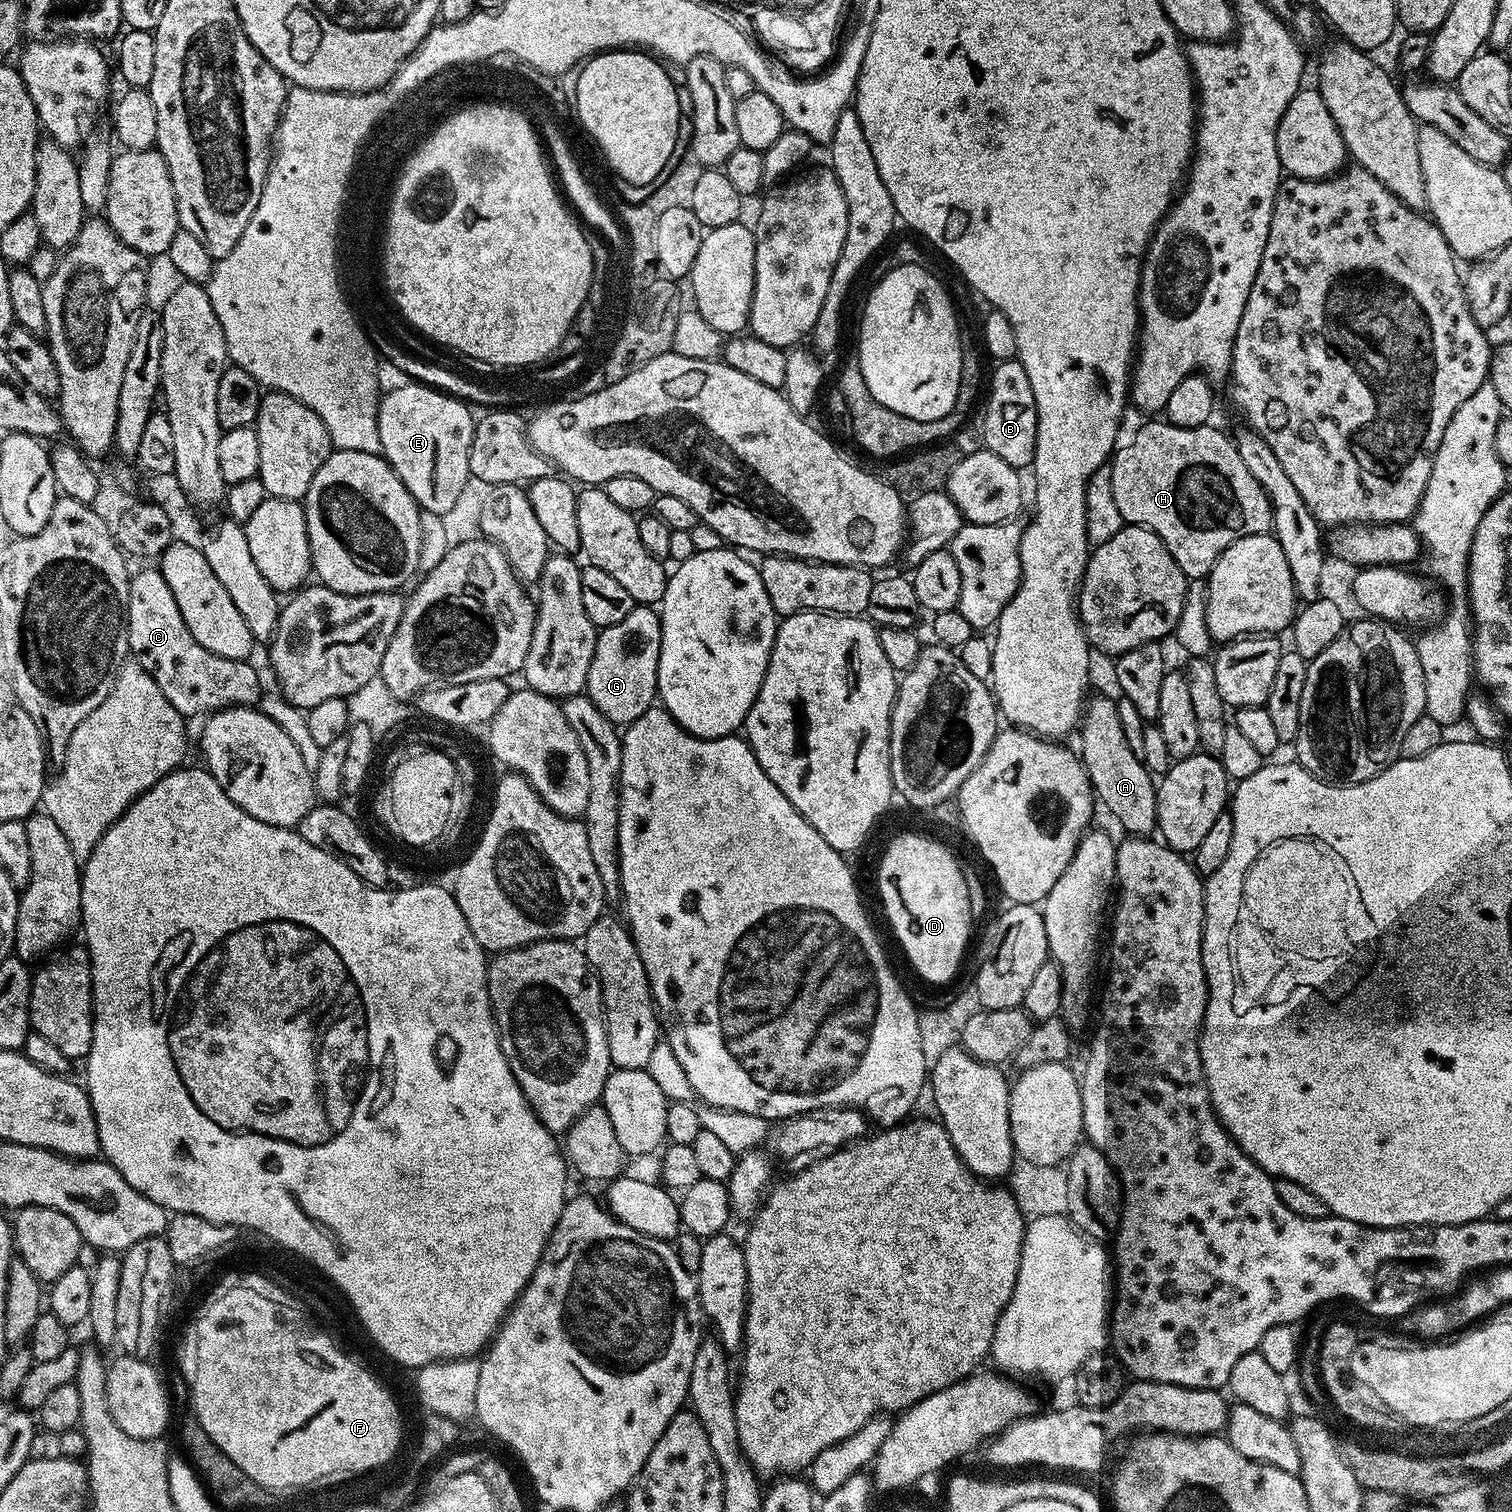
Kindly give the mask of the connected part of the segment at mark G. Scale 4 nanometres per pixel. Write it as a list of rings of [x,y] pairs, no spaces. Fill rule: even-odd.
[[[634,606],[622,622],[599,629],[586,694],[617,726],[634,723],[657,703],[658,658],[660,657],[660,614],[652,606]]]

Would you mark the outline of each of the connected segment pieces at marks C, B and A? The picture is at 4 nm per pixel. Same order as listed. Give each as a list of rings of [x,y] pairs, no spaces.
[[[159,567],[141,568],[144,569],[128,581],[128,650],[131,659],[139,662],[142,670],[146,670],[146,674],[158,682],[158,690],[166,694],[166,702],[170,702],[170,706],[174,706],[174,710],[186,718],[204,718],[222,708],[255,705],[262,693],[262,686],[252,662],[222,658],[206,650],[206,646],[198,646],[198,642],[194,642],[194,634],[186,630],[186,622],[182,622],[182,610],[178,610],[178,602],[174,602],[174,594],[170,594],[170,586],[166,586],[166,578],[162,578]]]
[[[1019,359],[1001,360],[992,372],[992,385],[987,385],[988,405],[984,408],[984,444],[989,452],[998,454],[1002,462],[1010,462],[1018,470],[1032,463],[1038,438],[1038,410],[1034,402],[1034,390],[1030,390],[1030,378]]]
[[[1094,696],[1087,701],[1078,725],[1078,755],[1092,783],[1095,799],[1104,803],[1105,810],[1125,828],[1125,833],[1151,837],[1157,831],[1154,777],[1140,759],[1137,749],[1126,742],[1122,718],[1118,718],[1116,709],[1117,701],[1108,696]]]

